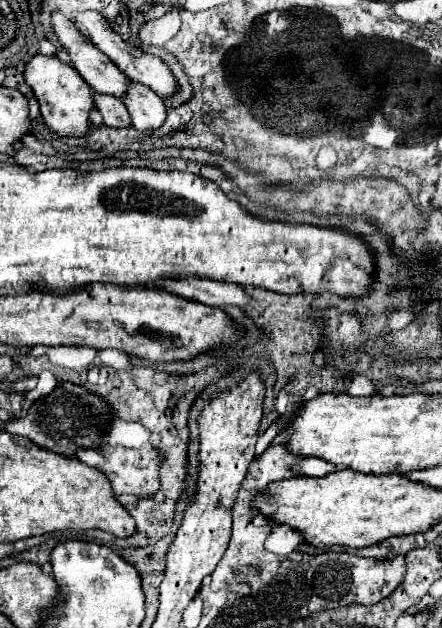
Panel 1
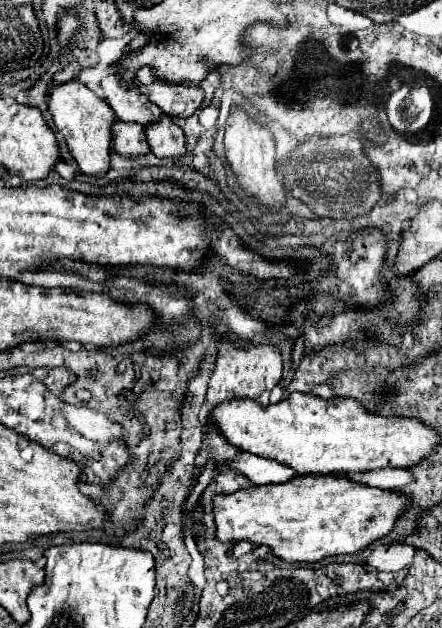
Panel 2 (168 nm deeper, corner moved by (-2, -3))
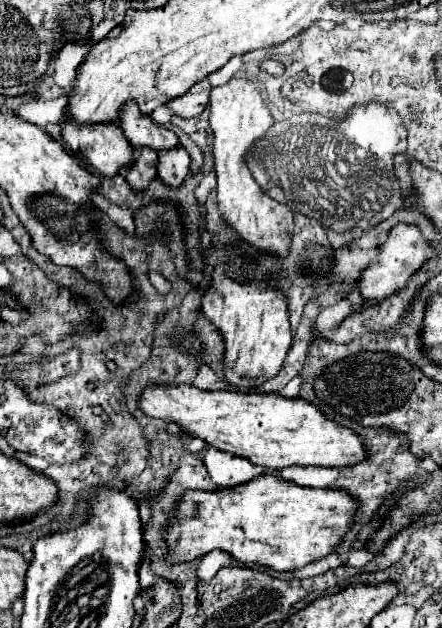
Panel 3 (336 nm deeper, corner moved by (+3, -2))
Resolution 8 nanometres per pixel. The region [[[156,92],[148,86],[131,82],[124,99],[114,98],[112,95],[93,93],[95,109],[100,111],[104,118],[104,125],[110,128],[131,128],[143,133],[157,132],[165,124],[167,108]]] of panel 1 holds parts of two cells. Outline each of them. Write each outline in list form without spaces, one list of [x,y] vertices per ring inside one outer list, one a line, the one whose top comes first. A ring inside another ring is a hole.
[[[130,83],[123,101],[135,130],[143,133],[157,132],[165,124],[167,108],[162,99],[148,86]]]
[[[93,93],[95,109],[100,111],[104,118],[104,125],[110,128],[131,128],[132,119],[123,99],[112,95]]]

